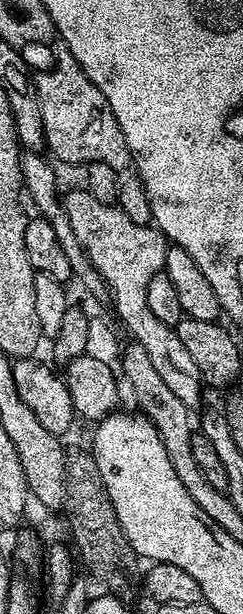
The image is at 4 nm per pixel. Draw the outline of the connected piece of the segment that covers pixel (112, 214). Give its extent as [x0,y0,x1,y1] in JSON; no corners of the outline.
[64,189,204,409]

